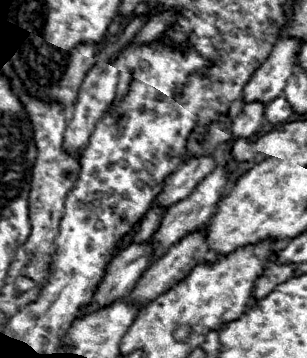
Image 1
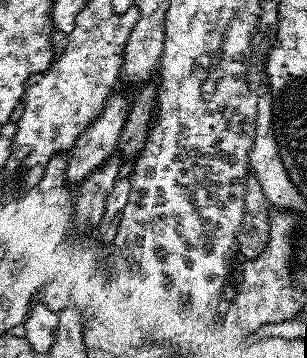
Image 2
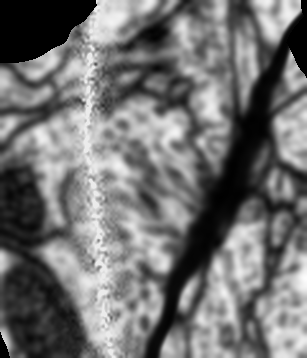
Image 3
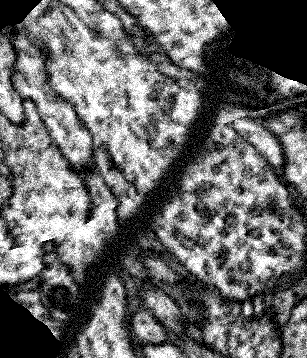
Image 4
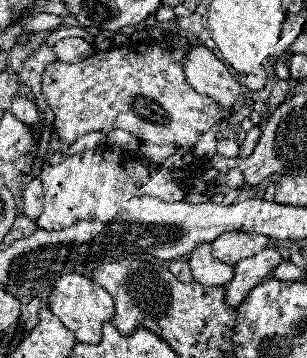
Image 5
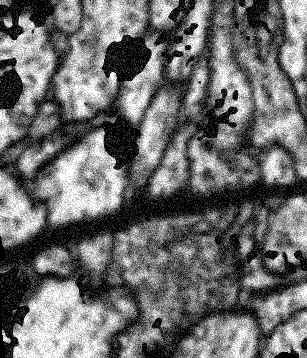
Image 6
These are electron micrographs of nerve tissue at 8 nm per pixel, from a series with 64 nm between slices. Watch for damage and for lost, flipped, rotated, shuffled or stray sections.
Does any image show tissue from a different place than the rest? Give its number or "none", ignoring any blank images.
5

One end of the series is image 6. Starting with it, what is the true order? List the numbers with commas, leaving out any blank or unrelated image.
6, 1, 3, 2, 4

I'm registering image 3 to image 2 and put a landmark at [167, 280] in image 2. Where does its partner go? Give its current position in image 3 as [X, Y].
[133, 105]

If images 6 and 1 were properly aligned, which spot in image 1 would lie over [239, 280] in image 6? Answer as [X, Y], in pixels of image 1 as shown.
[142, 4]

